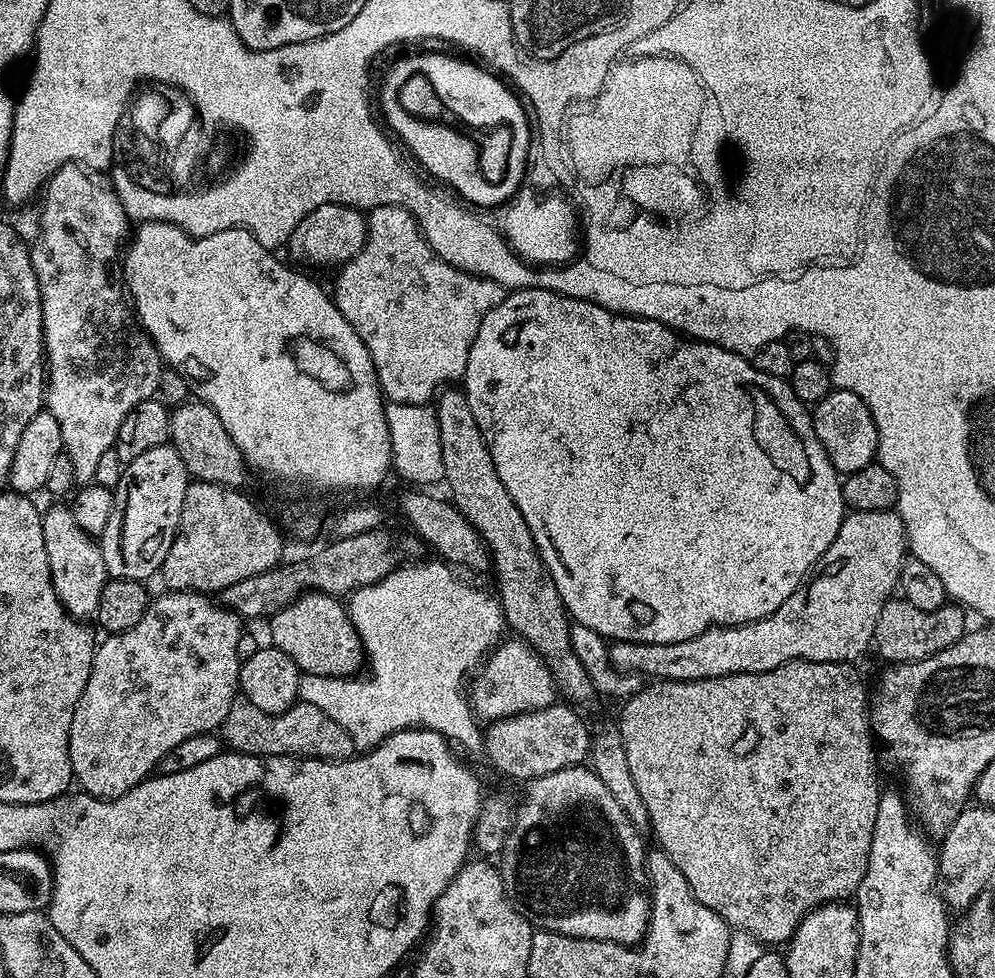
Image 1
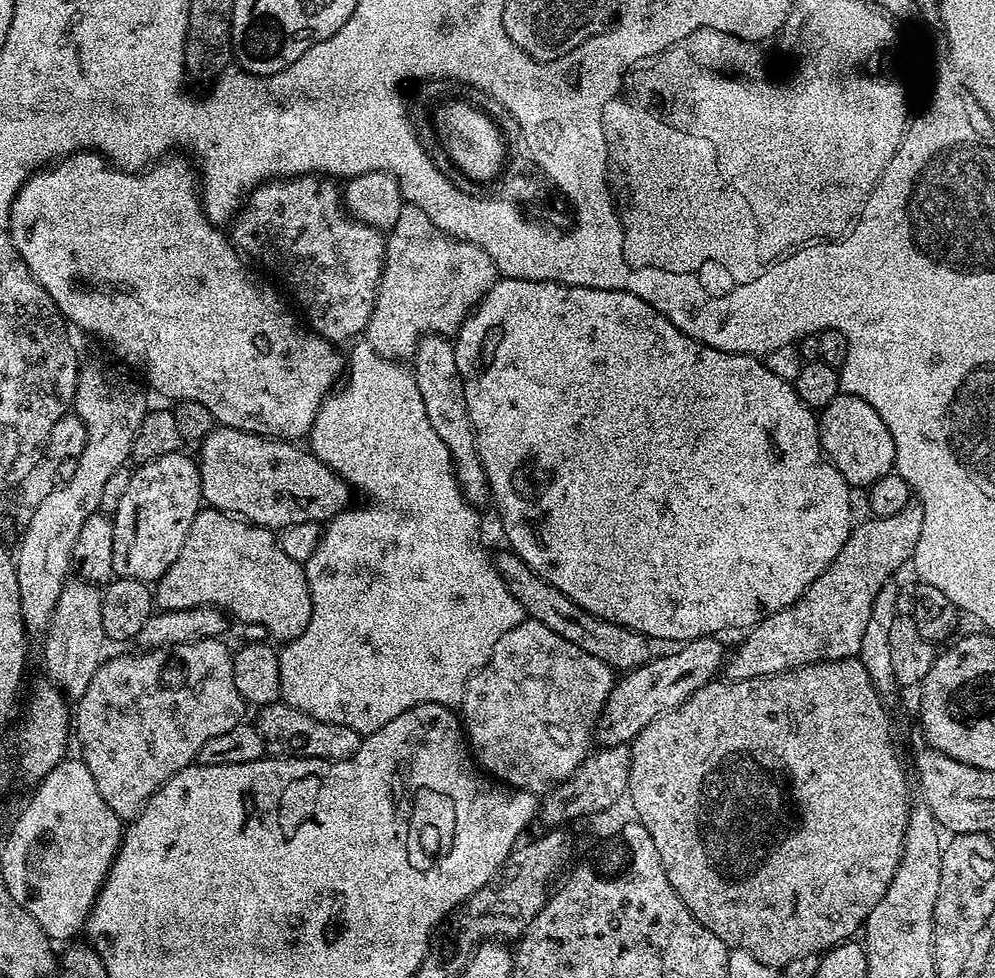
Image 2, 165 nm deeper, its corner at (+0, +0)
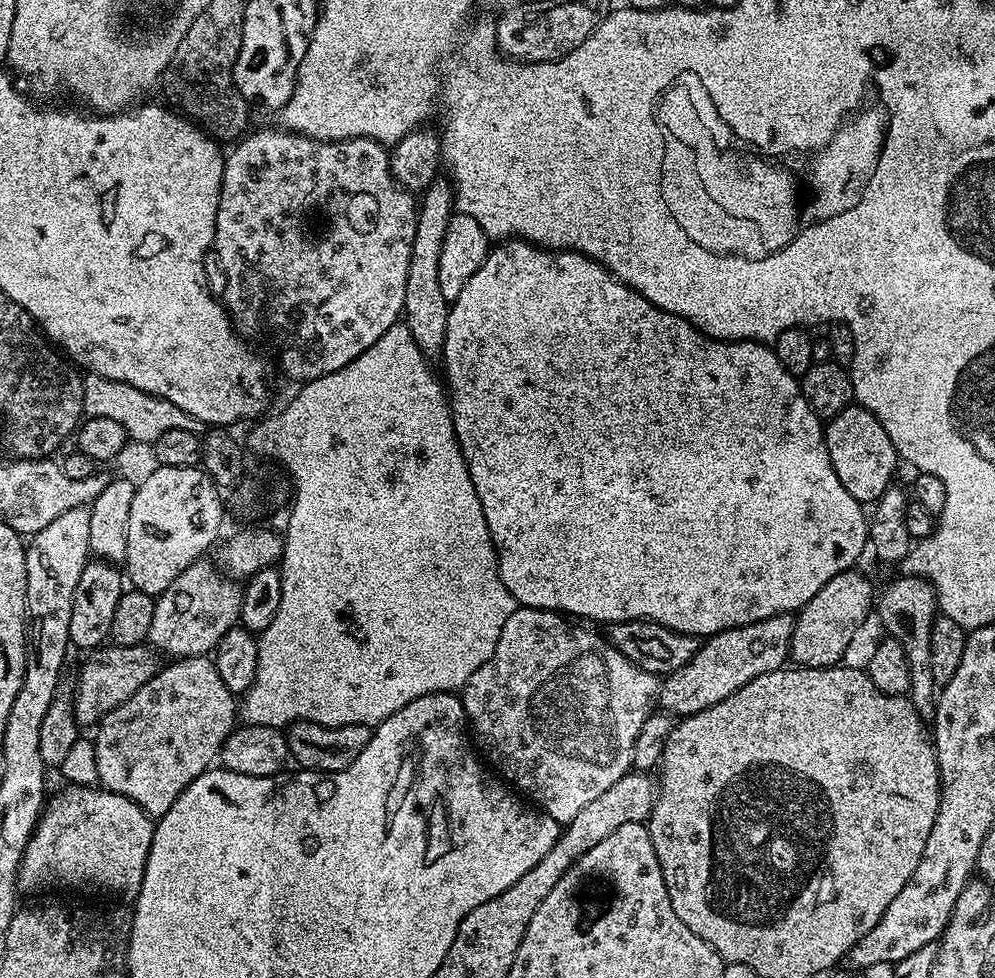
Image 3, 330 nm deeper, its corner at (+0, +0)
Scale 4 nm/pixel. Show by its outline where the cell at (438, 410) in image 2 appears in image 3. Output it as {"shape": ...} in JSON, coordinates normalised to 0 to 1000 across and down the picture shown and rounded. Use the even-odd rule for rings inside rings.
{"shape":[[[439,182],[420,204],[418,234],[414,248],[412,276],[408,284],[408,309],[404,329],[416,342],[423,362],[428,366],[445,365],[448,350],[448,329],[452,309],[444,305],[444,292],[440,292],[440,268],[444,247],[448,243],[448,231],[456,220],[456,193],[449,183]]]}

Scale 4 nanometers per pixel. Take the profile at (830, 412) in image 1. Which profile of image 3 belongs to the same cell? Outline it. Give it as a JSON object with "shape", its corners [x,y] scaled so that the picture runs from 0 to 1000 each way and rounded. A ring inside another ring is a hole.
{"shape":[[[854,415],[828,434],[828,451],[838,485],[842,485],[842,493],[850,497],[850,502],[865,517],[879,516],[884,506],[897,494],[896,486],[903,475],[898,452],[894,452],[894,444],[886,440],[886,431],[882,431],[874,419]]]}

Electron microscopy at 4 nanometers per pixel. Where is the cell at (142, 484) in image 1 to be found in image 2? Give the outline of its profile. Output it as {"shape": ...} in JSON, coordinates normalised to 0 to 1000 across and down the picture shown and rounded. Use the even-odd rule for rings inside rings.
{"shape":[[[184,461],[167,464],[134,482],[131,497],[127,497],[123,513],[119,513],[119,521],[113,528],[118,590],[156,595],[179,571],[183,554],[191,546],[191,534],[195,534],[203,518],[198,471],[185,465]]]}

